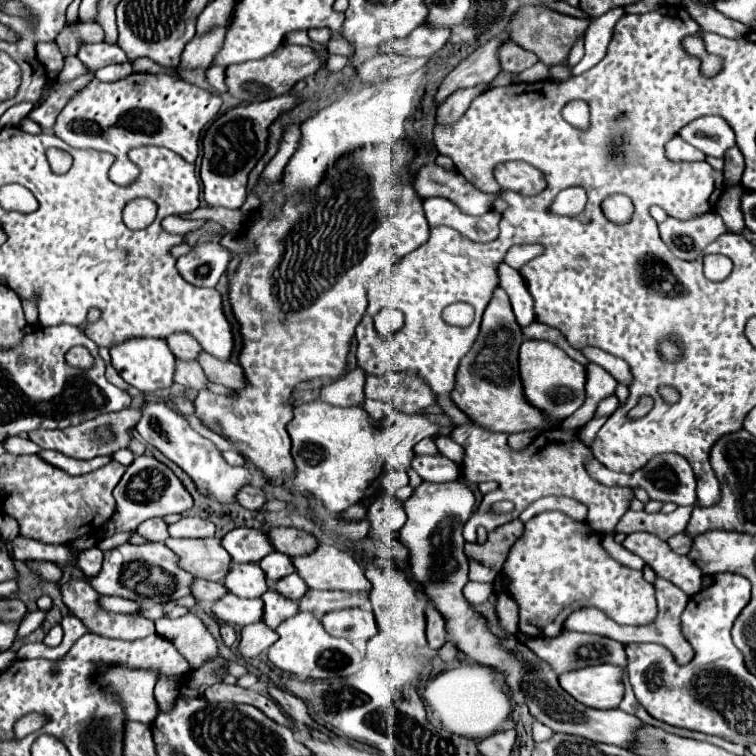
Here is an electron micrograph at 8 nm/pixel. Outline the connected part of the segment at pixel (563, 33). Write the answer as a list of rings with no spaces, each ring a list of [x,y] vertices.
[[[529,4],[529,6],[523,6],[515,14],[515,18],[509,24],[509,30],[511,30],[513,42],[517,42],[521,48],[537,54],[543,64],[555,66],[555,64],[563,64],[567,60],[573,42],[585,34],[587,24],[589,24],[587,18],[571,18],[571,16],[559,14],[551,8]]]

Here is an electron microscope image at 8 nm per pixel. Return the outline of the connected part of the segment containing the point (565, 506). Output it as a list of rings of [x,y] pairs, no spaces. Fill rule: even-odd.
[[[547,496],[541,500],[535,500],[533,504],[529,504],[525,508],[525,512],[521,512],[521,520],[527,522],[533,516],[537,516],[539,512],[547,512],[547,510],[557,510],[574,520],[584,521],[587,516],[587,507],[573,498],[555,498],[555,496]]]

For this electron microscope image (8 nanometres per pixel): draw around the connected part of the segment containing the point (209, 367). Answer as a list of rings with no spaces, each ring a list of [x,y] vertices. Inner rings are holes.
[[[201,352],[199,360],[201,368],[205,370],[207,378],[211,382],[217,382],[217,384],[223,384],[231,390],[241,390],[247,386],[247,380],[243,376],[243,368],[239,364],[233,364],[233,362],[221,362],[213,356],[209,356],[207,352]]]

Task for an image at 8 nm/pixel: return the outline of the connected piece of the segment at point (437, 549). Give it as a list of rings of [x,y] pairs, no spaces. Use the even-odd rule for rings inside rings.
[[[459,480],[447,484],[423,482],[415,488],[413,496],[405,502],[407,522],[399,532],[401,544],[405,544],[411,552],[411,572],[413,578],[425,588],[425,594],[433,600],[435,608],[447,620],[447,632],[455,646],[463,650],[469,658],[479,664],[491,664],[493,668],[505,674],[507,684],[515,684],[517,690],[525,694],[525,702],[531,714],[549,726],[553,732],[581,736],[593,742],[617,744],[619,748],[631,748],[637,740],[637,728],[643,722],[619,708],[615,710],[595,710],[579,704],[573,696],[569,696],[557,682],[557,674],[539,660],[525,644],[515,638],[497,638],[493,636],[481,614],[473,612],[463,596],[463,586],[469,582],[467,578],[467,558],[463,554],[463,526],[469,520],[475,504],[474,493]]]

